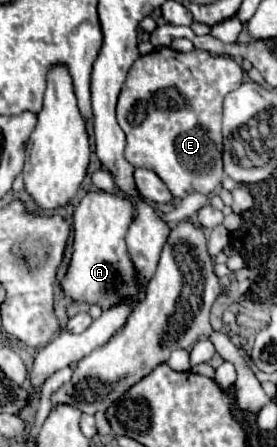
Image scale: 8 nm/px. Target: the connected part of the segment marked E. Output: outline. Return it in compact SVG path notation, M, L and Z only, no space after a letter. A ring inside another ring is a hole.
M156 48L140 56L122 86L118 124L126 134L126 160L132 166L154 170L174 198L192 192L212 194L224 176L222 170L222 100L242 84L244 70L230 56L212 56L204 50L190 54Z

